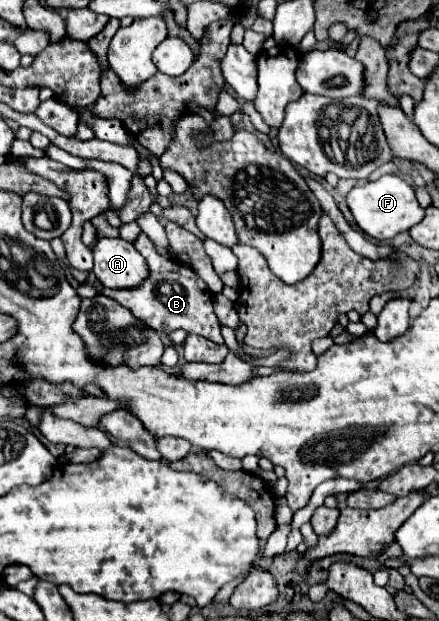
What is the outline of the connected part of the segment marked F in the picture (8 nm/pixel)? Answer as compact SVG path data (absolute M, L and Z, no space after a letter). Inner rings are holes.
M383 175L373 183L363 183L351 189L347 195L347 205L363 233L377 241L385 241L395 237L397 233L409 231L413 225L423 221L423 207L417 203L415 191L411 185L399 175Z

